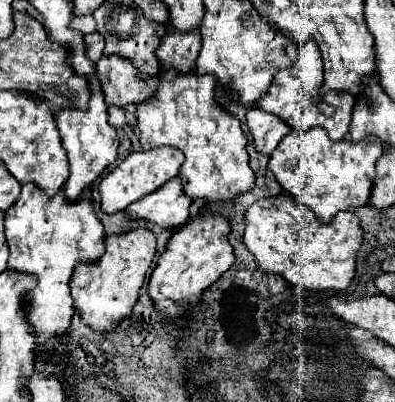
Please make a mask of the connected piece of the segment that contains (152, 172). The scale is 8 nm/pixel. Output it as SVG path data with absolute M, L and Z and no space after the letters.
M162 146L162 148L154 148L150 152L130 154L124 162L120 162L100 182L98 190L100 190L100 208L102 208L102 212L104 214L116 214L120 210L126 210L138 198L144 198L144 194L152 194L154 190L158 190L158 186L162 186L170 178L178 176L182 162L184 162L184 154L176 148L172 148L172 146Z

